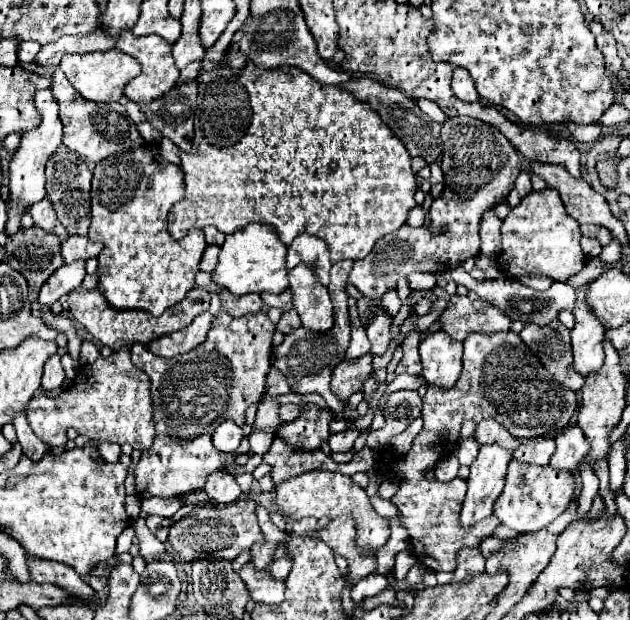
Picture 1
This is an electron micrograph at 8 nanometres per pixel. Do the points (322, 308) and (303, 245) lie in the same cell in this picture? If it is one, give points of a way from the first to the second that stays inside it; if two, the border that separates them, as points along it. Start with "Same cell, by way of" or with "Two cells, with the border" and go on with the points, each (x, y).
Two cells, with the border (288, 269), (292, 269), (292, 267), (295, 267), (299, 264), (306, 264), (317, 275), (319, 282), (321, 282), (323, 286), (327, 287)

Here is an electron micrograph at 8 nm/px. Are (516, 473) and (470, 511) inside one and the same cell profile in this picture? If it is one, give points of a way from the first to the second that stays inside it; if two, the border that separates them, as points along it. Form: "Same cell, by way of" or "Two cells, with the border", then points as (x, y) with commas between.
Two cells, with the border (494, 515), (495, 500), (499, 498), (503, 491), (505, 474), (512, 459)

